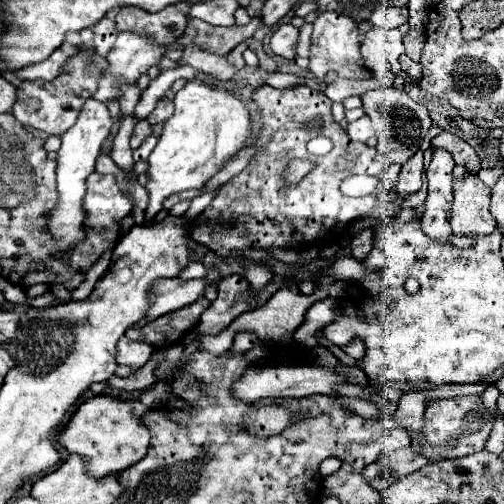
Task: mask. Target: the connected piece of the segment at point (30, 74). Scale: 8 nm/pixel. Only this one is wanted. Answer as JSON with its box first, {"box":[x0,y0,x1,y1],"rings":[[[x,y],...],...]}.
{"box":[13,44,80,81],"rings":[[[70,44],[61,45],[61,49],[57,49],[51,57],[47,57],[42,62],[27,66],[26,68],[19,69],[19,71],[13,71],[13,75],[15,77],[19,77],[19,79],[31,79],[31,81],[35,81],[35,79],[41,79],[41,81],[51,81],[51,79],[55,79],[59,73],[61,73],[61,69],[63,69],[63,63],[78,53],[80,47],[70,46]]]}

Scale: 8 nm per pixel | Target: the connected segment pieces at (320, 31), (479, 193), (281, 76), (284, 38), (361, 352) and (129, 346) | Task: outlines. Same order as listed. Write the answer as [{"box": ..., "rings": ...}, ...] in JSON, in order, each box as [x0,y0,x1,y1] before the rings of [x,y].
[{"box":[309,11,369,79],"rings":[[[325,11],[313,23],[309,69],[319,79],[325,77],[327,71],[335,71],[335,73],[339,73],[339,77],[345,77],[345,79],[363,79],[363,77],[369,75],[369,71],[363,65],[359,45],[361,45],[361,33],[355,29],[355,25],[343,27],[343,15],[341,13]]]},{"box":[451,173,497,235],"rings":[[[473,173],[453,179],[453,207],[451,207],[451,229],[453,235],[489,235],[497,229],[495,217],[491,217],[491,189]]]},{"box":[265,71,305,89],"rings":[[[277,71],[277,73],[273,73],[265,83],[271,85],[271,87],[279,87],[279,89],[283,89],[283,87],[297,87],[297,85],[305,83],[305,77],[293,75],[293,73],[279,73],[279,71]]]},{"box":[271,23,299,59],"rings":[[[283,23],[271,37],[271,49],[275,55],[281,55],[285,59],[295,59],[297,41],[299,41],[299,29],[293,27],[291,23]]]},{"box":[343,338,365,360],"rings":[[[355,338],[348,345],[343,348],[344,352],[349,354],[351,357],[359,360],[365,355],[365,346],[363,342]]]},{"box":[117,337,153,369],"rings":[[[121,337],[117,343],[117,363],[129,365],[133,369],[143,367],[153,353],[153,347],[143,341],[131,341],[127,337]]]}]

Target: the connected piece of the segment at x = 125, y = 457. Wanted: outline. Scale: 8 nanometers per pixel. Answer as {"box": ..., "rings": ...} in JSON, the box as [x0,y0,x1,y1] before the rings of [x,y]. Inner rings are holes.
{"box":[57,395,151,477],"rings":[[[97,395],[79,405],[67,427],[57,437],[59,443],[69,451],[77,453],[87,461],[91,477],[105,477],[109,473],[121,473],[147,455],[151,433],[133,413],[131,403],[119,395]]]}

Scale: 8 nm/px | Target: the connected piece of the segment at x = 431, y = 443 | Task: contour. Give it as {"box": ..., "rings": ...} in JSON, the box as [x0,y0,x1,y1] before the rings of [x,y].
{"box":[411,395,495,461],"rings":[[[469,395],[469,397],[457,397],[457,399],[433,399],[425,409],[425,427],[421,429],[421,433],[425,435],[425,441],[423,443],[413,441],[411,445],[429,461],[465,457],[485,447],[489,433],[493,429],[493,421],[495,421],[495,415],[483,405],[481,395]]]}

